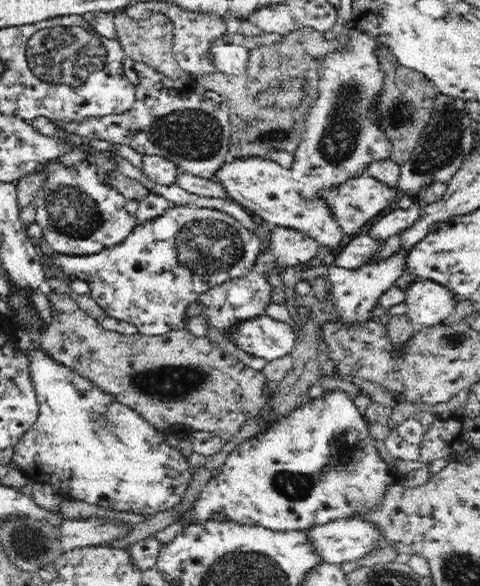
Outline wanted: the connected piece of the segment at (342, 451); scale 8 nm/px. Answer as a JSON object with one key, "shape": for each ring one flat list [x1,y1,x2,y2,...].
{"shape":[[326,390,318,398,305,399,302,402,297,402,295,408,291,408,289,412,283,414,275,421,273,421,261,432,257,432,249,440,240,444,233,452,228,454,224,465,222,465,222,472,220,475,213,477,209,483,203,488,199,496,199,500,195,503,193,512,187,516,192,516,197,521,211,520,213,515,227,516,229,521,233,520,241,524,249,524,254,526,261,526,271,531,307,531,317,526,325,526,337,520,347,520,357,516,367,516,369,512,381,510,383,502,389,494,389,489,395,486,394,468,387,463,379,454,378,446,373,446,373,436,371,436,370,423,368,418,359,412,359,408,355,405,353,397,349,396,343,390]]}

